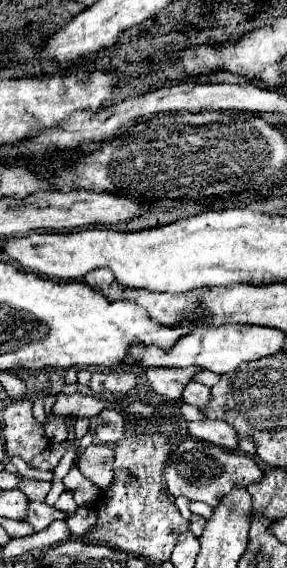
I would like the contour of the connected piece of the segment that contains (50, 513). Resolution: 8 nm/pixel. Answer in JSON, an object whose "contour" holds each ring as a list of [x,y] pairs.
{"contour":[[[29,501],[25,521],[29,525],[33,525],[35,531],[43,531],[55,519],[63,519],[63,513],[57,511],[55,507],[49,507],[49,505],[41,503],[41,501]]]}

